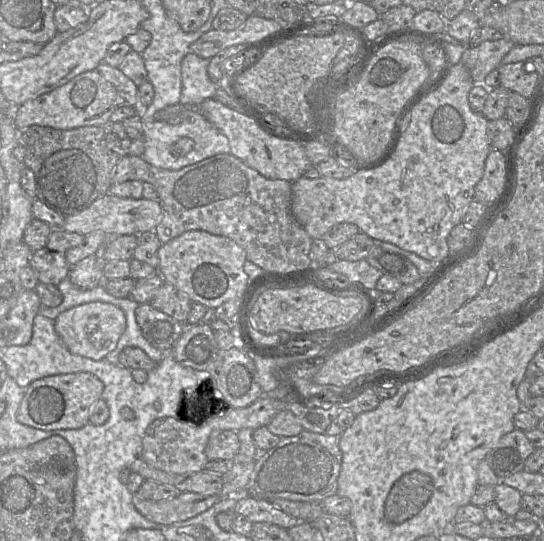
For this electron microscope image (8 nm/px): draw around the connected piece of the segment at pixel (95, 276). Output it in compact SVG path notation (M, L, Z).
M107 239L95 253L70 266L68 277L75 286L89 290L103 284L105 281L103 269L107 262L104 258L106 246Z

